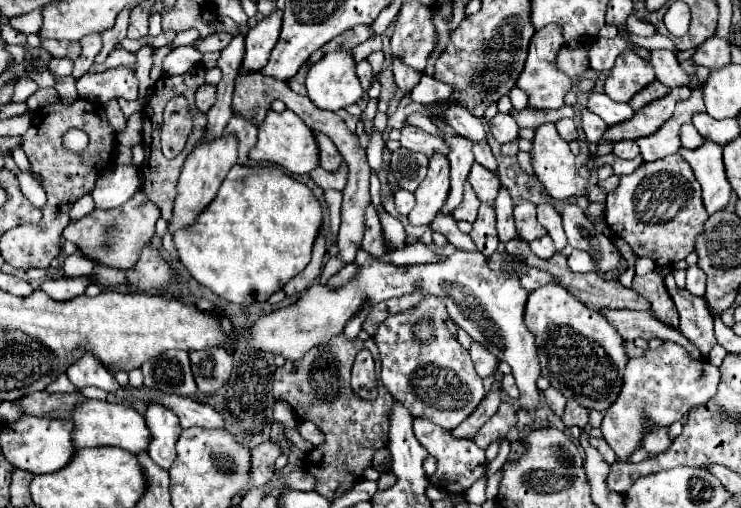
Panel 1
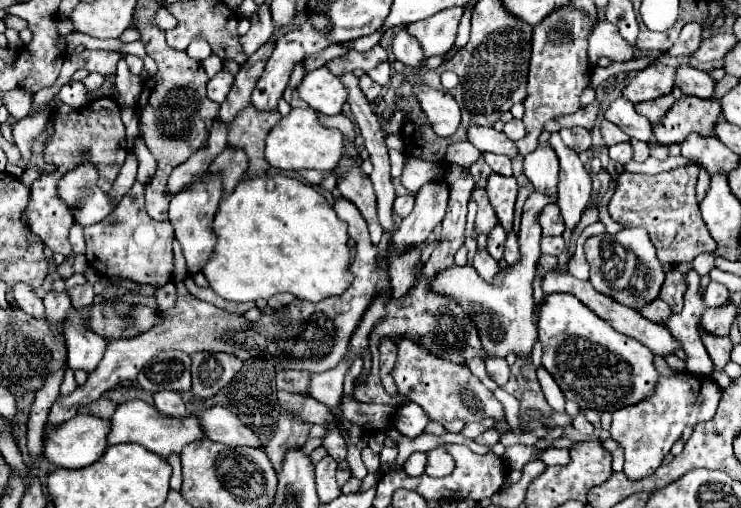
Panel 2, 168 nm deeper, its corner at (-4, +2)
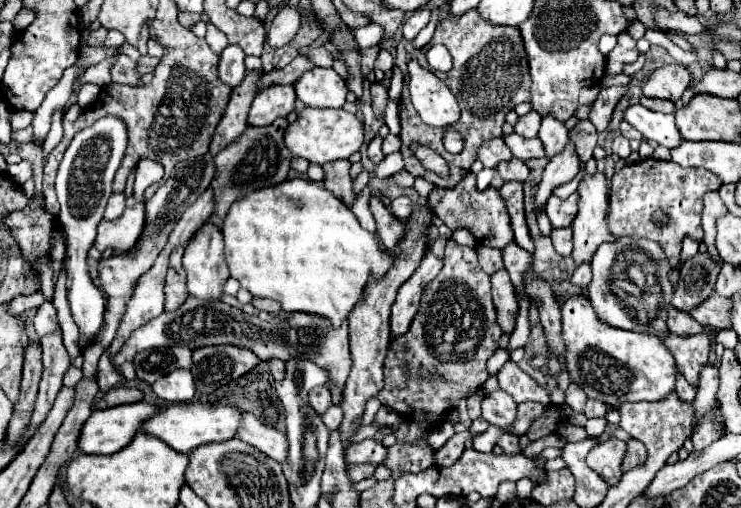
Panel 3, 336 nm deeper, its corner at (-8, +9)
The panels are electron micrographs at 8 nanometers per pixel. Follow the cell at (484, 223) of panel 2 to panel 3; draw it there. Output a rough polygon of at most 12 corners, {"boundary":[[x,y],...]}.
{"boundary":[[474,173],[435,187],[429,206],[451,231],[481,245],[513,241],[505,201]]}

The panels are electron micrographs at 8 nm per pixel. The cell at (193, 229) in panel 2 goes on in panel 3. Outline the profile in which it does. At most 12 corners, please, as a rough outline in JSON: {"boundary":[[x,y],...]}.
{"boundary":[[205,221],[185,247],[187,291],[219,299],[229,277],[223,233]]}

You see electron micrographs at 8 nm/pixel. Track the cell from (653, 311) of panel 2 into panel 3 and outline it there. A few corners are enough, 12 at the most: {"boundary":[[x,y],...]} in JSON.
{"boundary":[[669,305],[667,327],[673,333],[693,335],[701,333],[697,325],[685,311]]}

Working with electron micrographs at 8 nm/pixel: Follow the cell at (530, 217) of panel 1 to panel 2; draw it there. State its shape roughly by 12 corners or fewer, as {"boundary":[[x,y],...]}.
{"boundary":[[555,204],[545,206],[539,220],[543,236],[561,236],[565,224]]}

